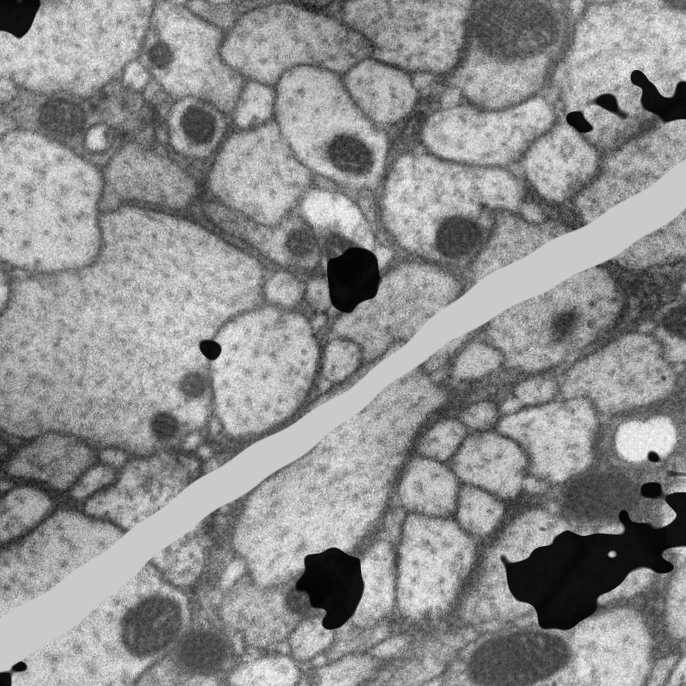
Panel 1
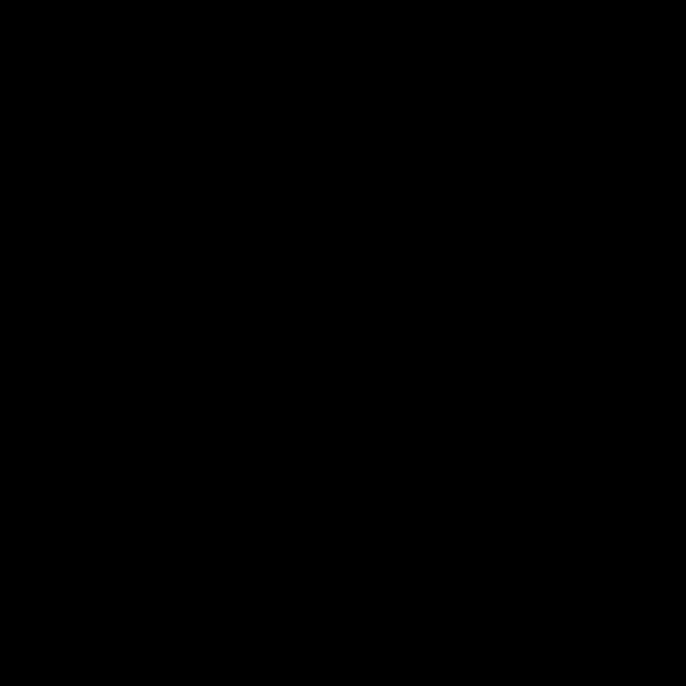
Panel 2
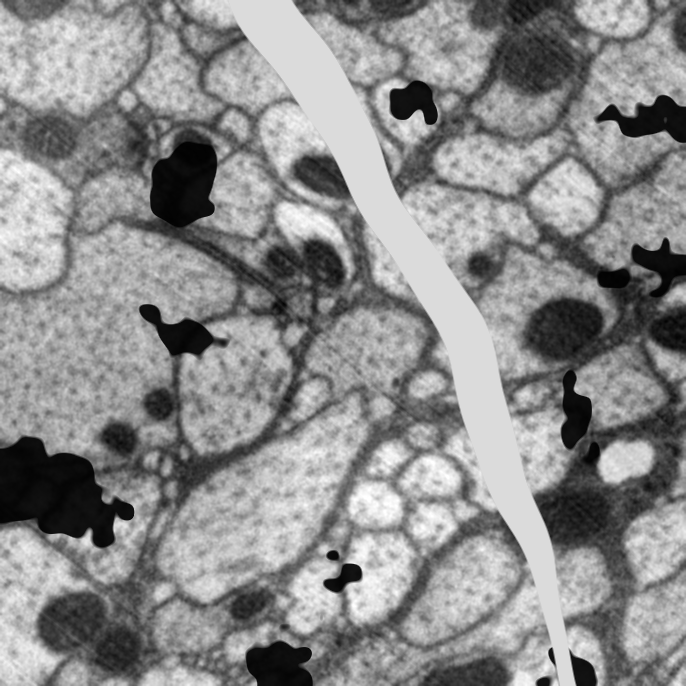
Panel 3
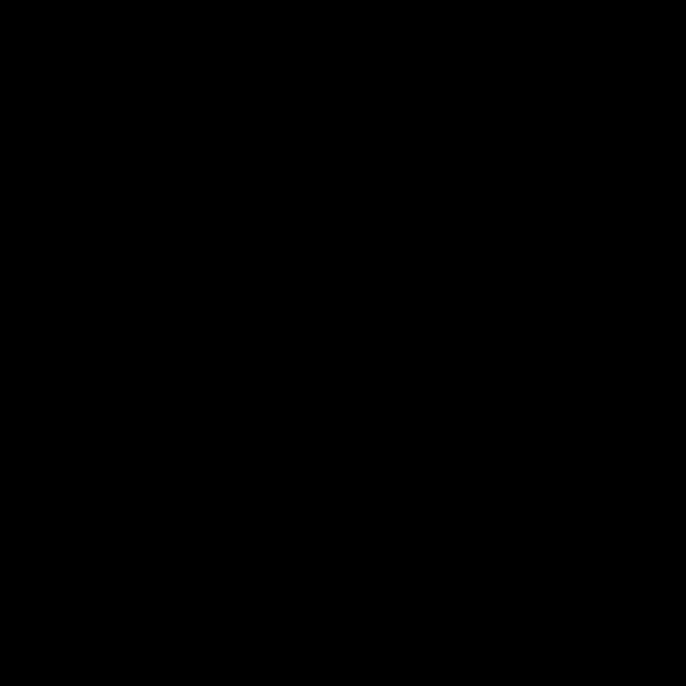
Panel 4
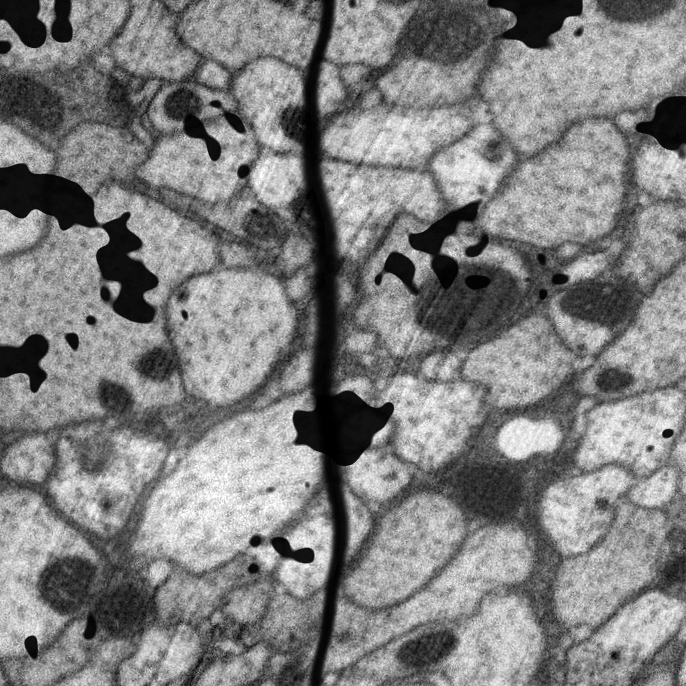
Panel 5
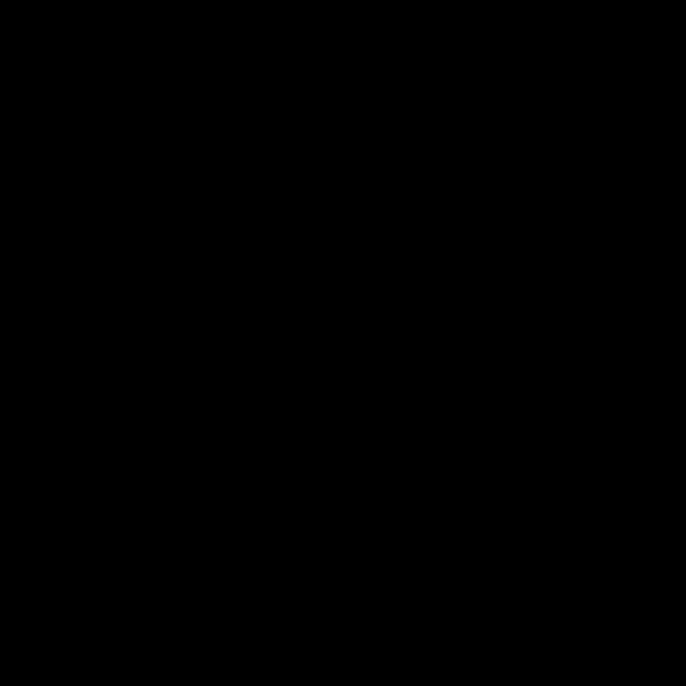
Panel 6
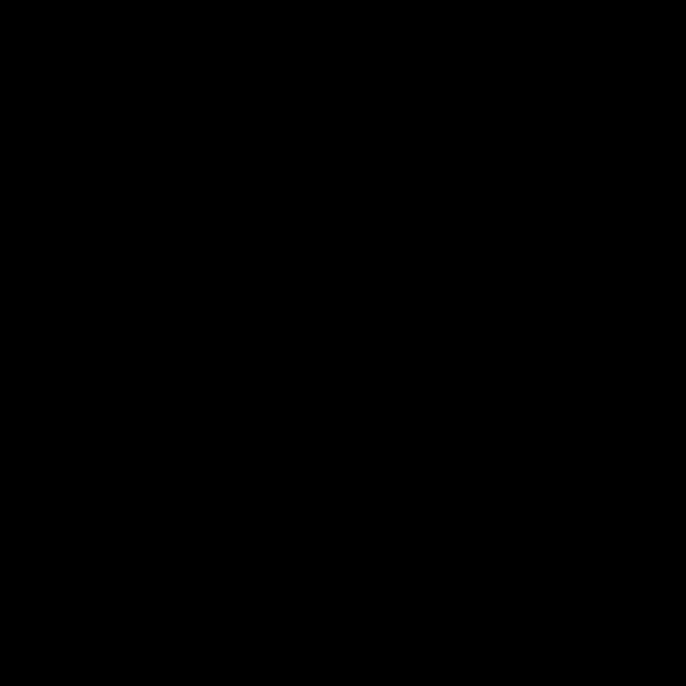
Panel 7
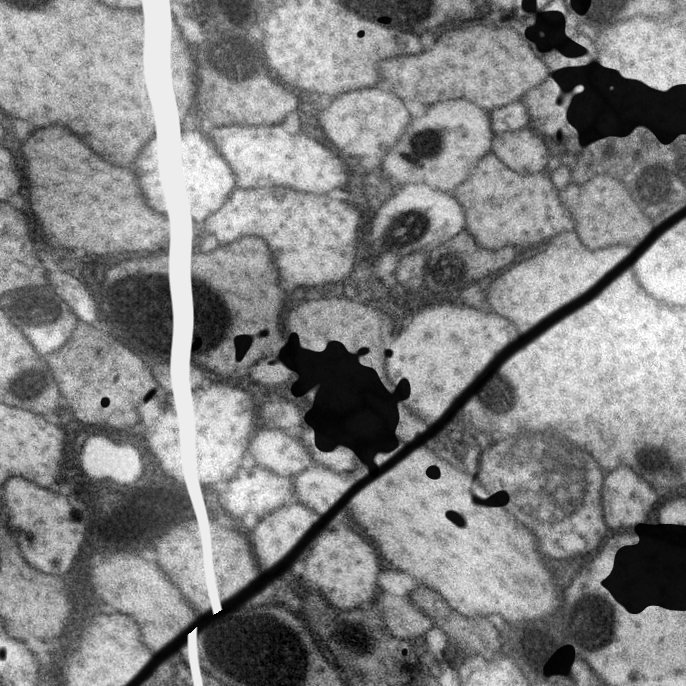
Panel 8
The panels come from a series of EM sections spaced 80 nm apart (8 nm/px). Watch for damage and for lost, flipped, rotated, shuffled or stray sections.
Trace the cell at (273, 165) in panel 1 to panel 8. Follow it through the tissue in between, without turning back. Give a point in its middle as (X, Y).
(501, 208)

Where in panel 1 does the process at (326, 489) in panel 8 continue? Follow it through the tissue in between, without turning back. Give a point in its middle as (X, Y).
(427, 487)

